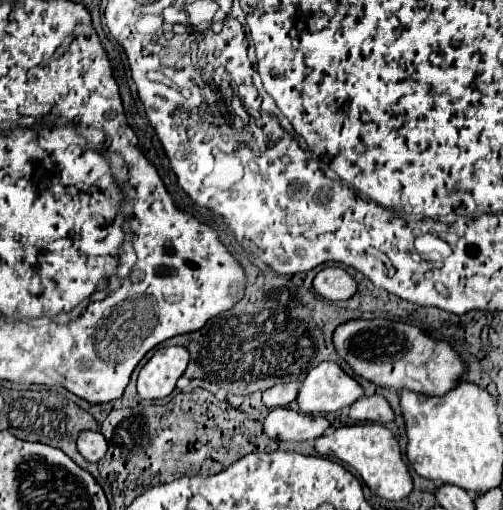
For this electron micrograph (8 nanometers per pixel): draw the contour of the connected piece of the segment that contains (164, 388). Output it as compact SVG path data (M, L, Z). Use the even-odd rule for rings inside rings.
M162 347L142 367L138 375L138 393L142 399L164 399L176 389L176 381L184 375L190 353L184 347Z

